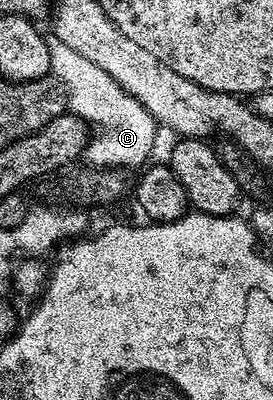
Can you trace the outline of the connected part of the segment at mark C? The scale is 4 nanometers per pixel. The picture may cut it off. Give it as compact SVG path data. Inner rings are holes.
M51 33L45 37L46 48L49 51L50 65L52 76L58 78L65 85L67 89L67 104L68 112L70 114L78 116L82 121L95 125L99 134L95 134L88 140L87 146L84 148L85 159L93 164L97 169L102 168L120 168L130 169L129 167L137 165L142 166L147 160L145 160L151 153L155 139L157 137L157 130L159 130L158 123L155 122L155 118L149 114L148 110L136 98L133 98L127 91L121 89L113 77L109 77L103 69L93 64L93 61L86 60L82 57L81 53L76 53L73 49L69 48L69 45L65 45L60 38L57 38L55 34Z

